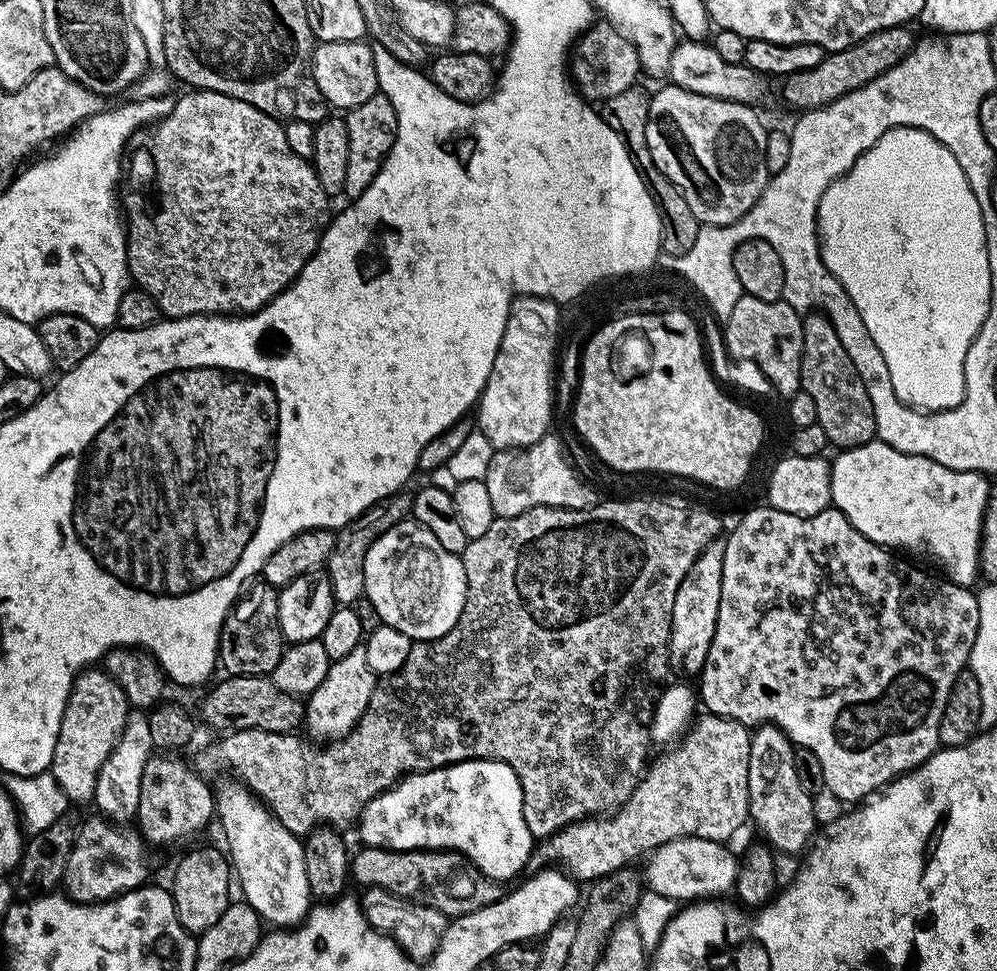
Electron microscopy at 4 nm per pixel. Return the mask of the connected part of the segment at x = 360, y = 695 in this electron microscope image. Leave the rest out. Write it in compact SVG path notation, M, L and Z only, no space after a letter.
M363 647L346 654L346 658L332 661L328 667L326 678L322 678L322 686L314 690L306 700L306 728L309 728L320 742L343 740L351 732L352 727L360 721L378 683L376 673L370 670L366 662Z

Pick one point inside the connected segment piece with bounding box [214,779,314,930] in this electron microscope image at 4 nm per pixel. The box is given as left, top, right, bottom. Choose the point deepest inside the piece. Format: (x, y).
(269, 860)

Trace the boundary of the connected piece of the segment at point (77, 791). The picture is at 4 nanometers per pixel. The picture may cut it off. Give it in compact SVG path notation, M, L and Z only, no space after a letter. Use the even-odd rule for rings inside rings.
M89 666L72 683L66 710L58 730L58 742L54 742L54 758L50 769L52 777L62 786L66 798L73 804L84 804L96 795L98 770L102 762L110 758L122 730L130 705L122 686L100 666Z

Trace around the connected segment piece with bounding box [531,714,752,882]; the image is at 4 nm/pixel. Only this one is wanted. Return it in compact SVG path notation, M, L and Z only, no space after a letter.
M711 714L697 715L694 723L685 731L682 739L675 746L669 747L665 756L660 756L651 761L647 765L646 771L641 775L640 780L636 783L636 788L630 794L630 798L621 808L617 808L615 812L605 815L603 818L589 818L587 820L576 820L572 824L566 825L562 830L558 830L554 835L541 839L535 845L531 863L536 866L559 866L563 871L567 872L569 876L575 878L577 881L587 882L595 881L602 876L608 876L612 872L616 872L620 868L627 868L640 855L652 853L656 848L662 846L672 839L682 839L687 836L697 836L698 838L714 839L718 841L728 842L730 838L739 830L745 823L749 823L750 817L748 814L748 771L750 770L750 742L752 741L749 729L745 725L740 724L737 720L727 720L721 716L714 716Z

